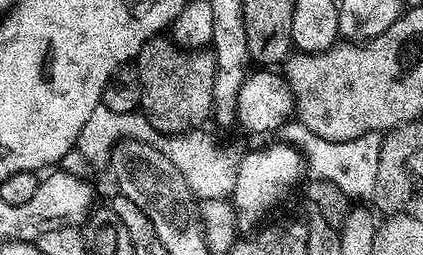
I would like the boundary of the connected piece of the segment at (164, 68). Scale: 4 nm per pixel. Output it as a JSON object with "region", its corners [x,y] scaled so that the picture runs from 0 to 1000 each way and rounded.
{"region":[[[369,149],[329,200],[324,263],[333,306],[333,424],[359,475],[397,486],[407,522],[426,525],[478,506],[480,471],[501,467],[504,200],[435,200],[402,153]]]}

